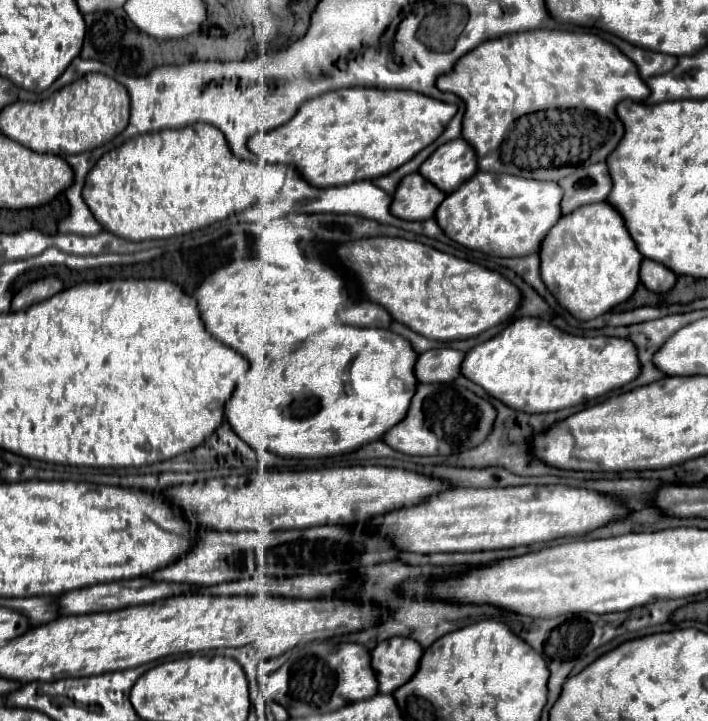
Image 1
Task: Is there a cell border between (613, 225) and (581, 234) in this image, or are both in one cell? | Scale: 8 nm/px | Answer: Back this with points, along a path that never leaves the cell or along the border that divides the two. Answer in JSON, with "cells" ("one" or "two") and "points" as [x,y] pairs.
{"cells":"one","points":[[612,227],[598,227]]}

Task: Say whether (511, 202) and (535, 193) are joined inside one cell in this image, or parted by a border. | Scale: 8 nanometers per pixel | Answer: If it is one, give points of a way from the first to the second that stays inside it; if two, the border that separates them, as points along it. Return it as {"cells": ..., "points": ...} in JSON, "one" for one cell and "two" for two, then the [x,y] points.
{"cells":"one","points":[[532,195]]}

